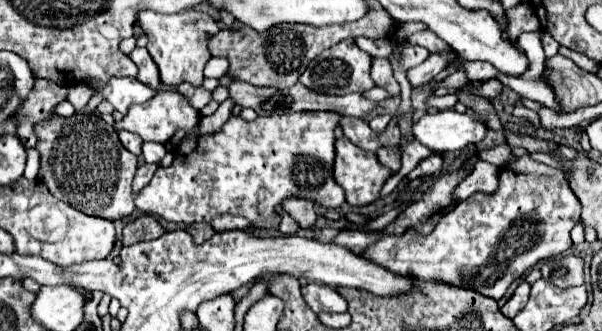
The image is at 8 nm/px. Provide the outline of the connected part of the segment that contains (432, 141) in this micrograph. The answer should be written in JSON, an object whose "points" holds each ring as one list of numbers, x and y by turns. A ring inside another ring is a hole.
{"points":[[455,110,425,114,411,126,411,138,433,152,453,152,477,144,485,132,481,120]]}

